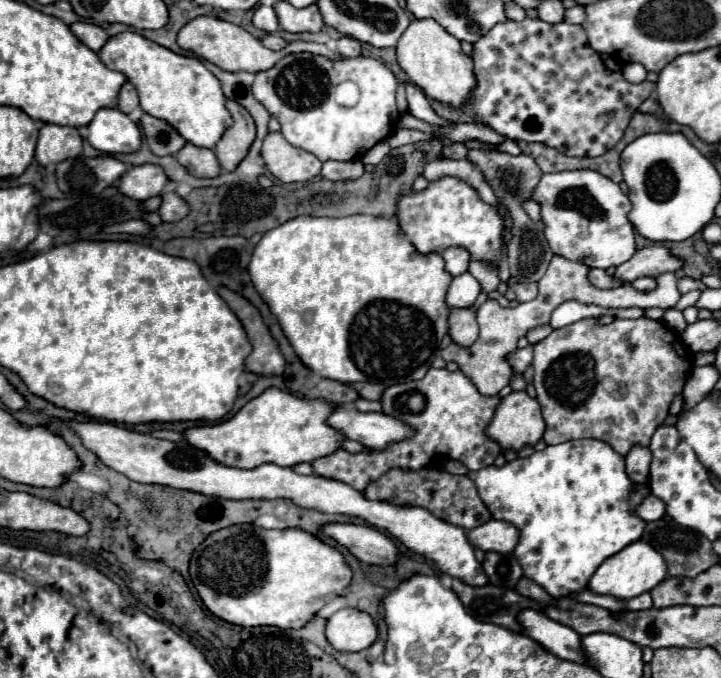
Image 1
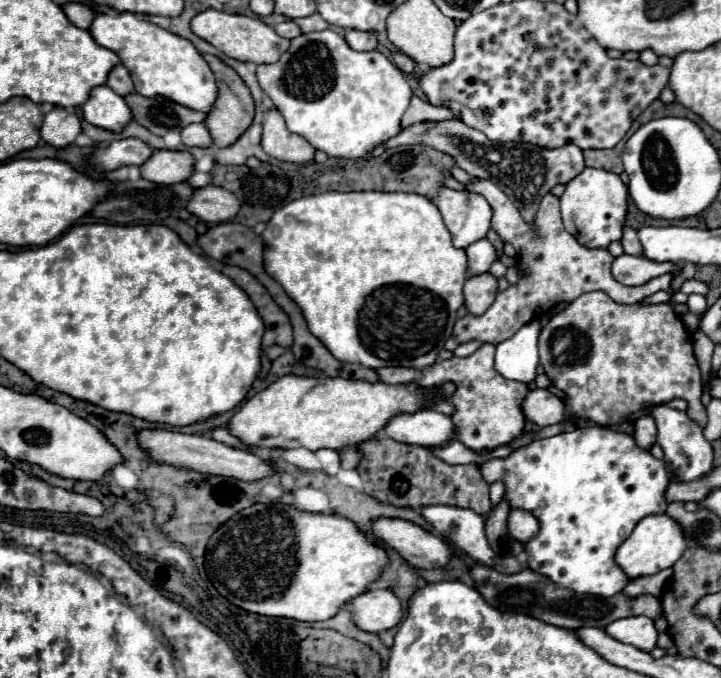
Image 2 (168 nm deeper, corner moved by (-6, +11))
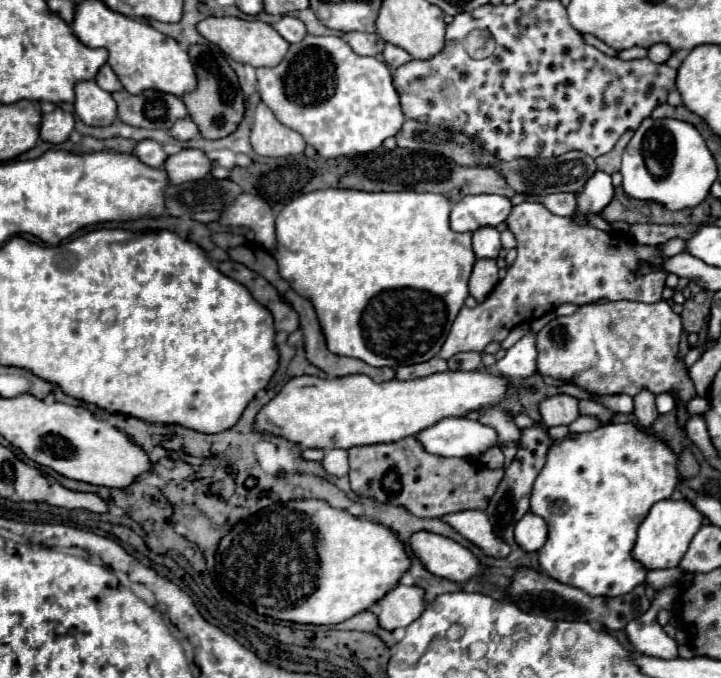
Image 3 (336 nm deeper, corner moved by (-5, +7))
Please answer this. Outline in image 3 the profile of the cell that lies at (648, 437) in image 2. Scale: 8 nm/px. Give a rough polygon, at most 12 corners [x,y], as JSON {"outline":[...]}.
{"outline":[[640,391],[634,397],[634,415],[640,427],[652,427],[658,417],[654,395]]}

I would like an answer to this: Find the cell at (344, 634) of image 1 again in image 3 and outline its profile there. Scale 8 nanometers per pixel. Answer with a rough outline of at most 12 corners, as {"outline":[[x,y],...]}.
{"outline":[[398,585],[376,601],[380,627],[408,627],[424,611],[420,587]]}

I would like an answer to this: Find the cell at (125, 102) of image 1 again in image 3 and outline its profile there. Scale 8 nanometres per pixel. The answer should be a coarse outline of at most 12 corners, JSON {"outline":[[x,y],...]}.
{"outline":[[110,65],[98,71],[96,83],[104,91],[124,89]]}

